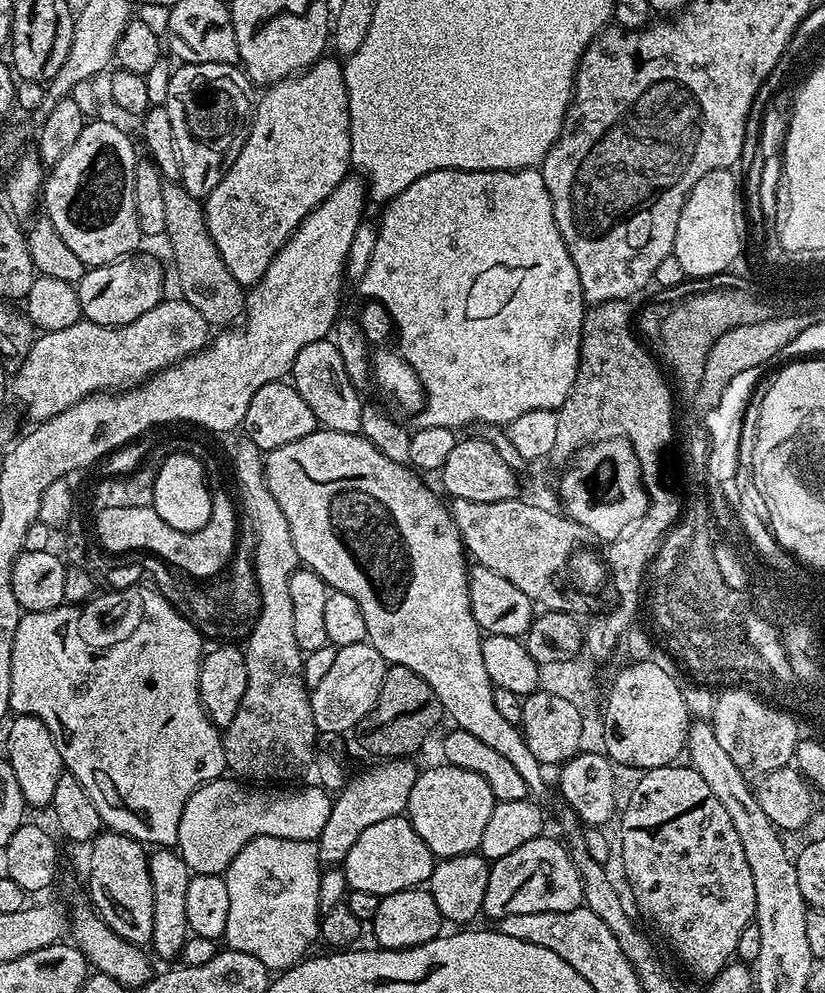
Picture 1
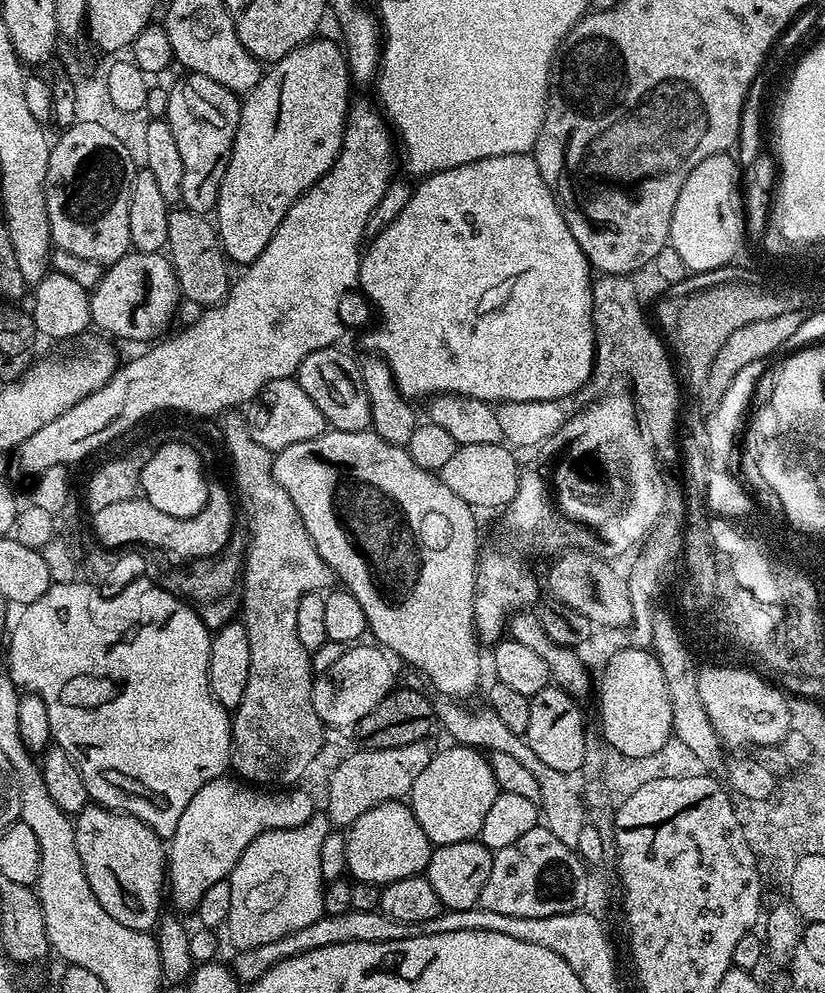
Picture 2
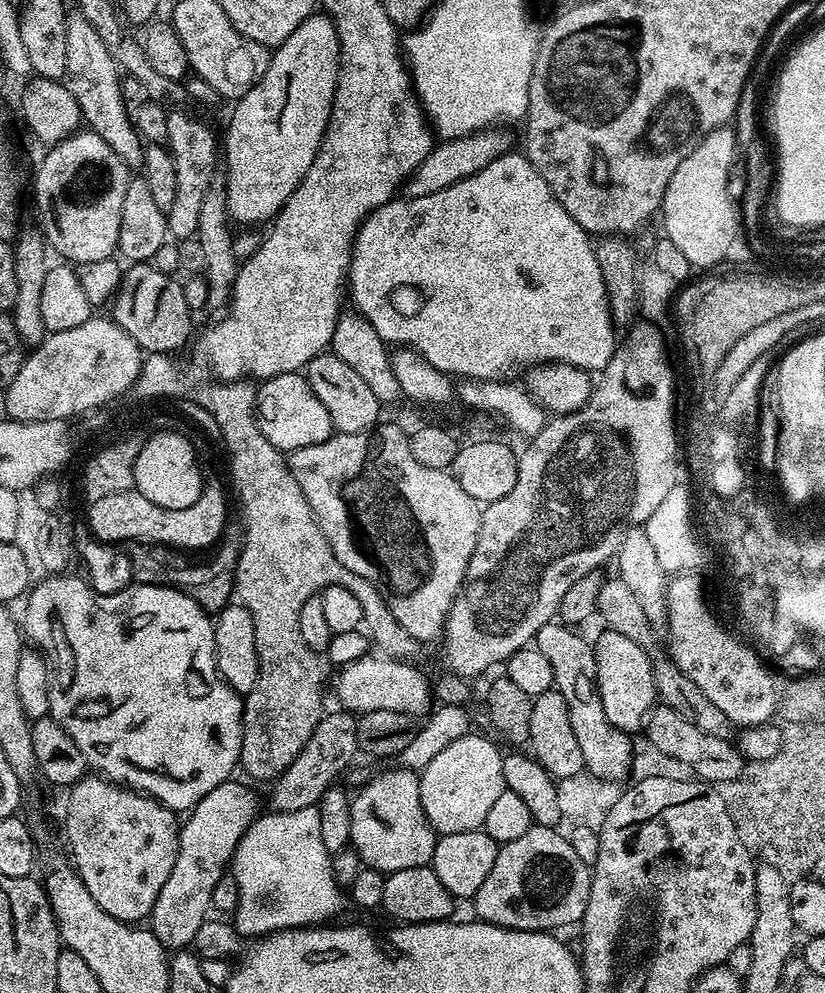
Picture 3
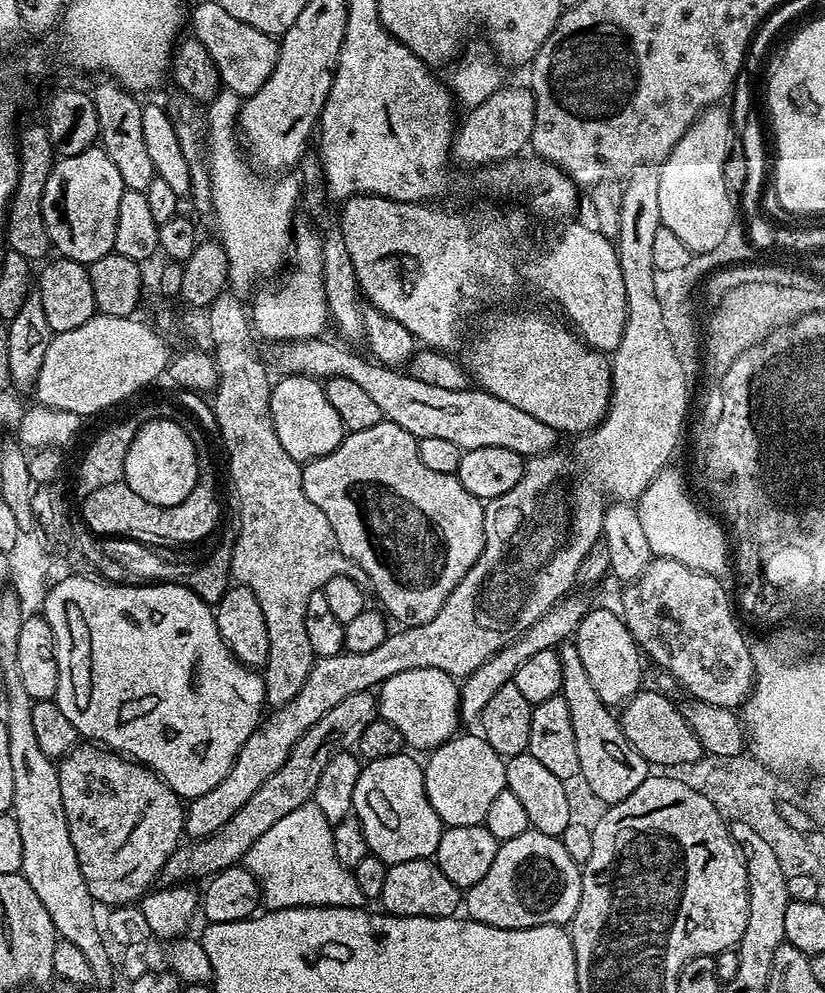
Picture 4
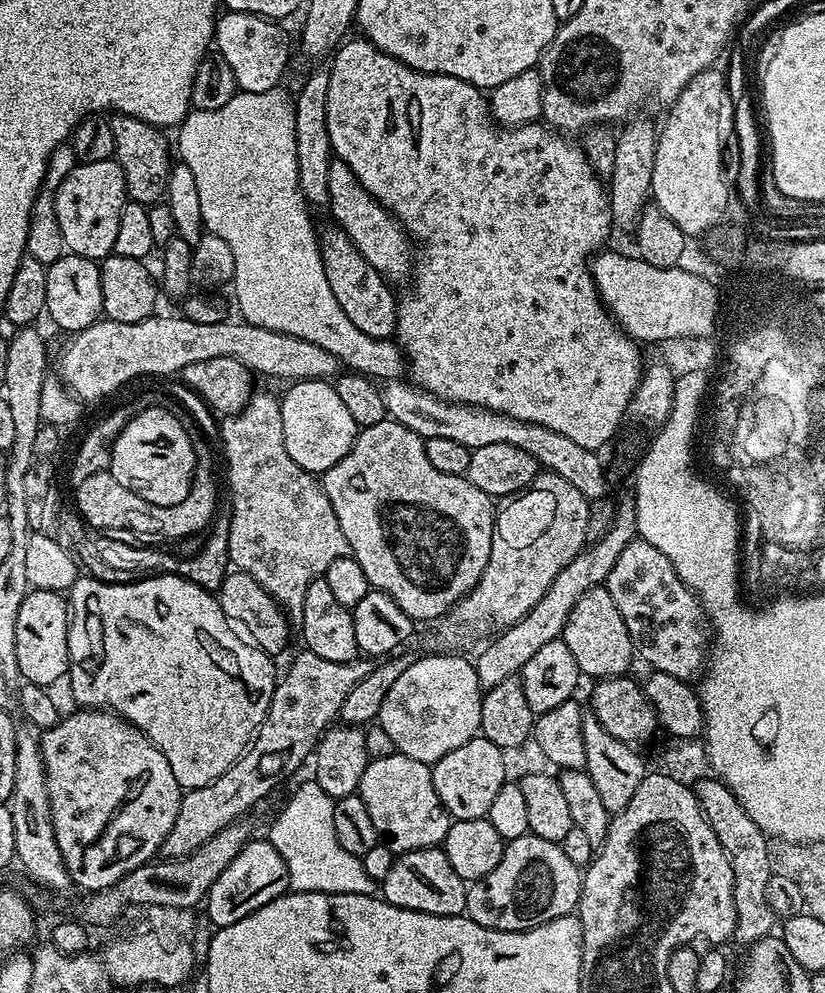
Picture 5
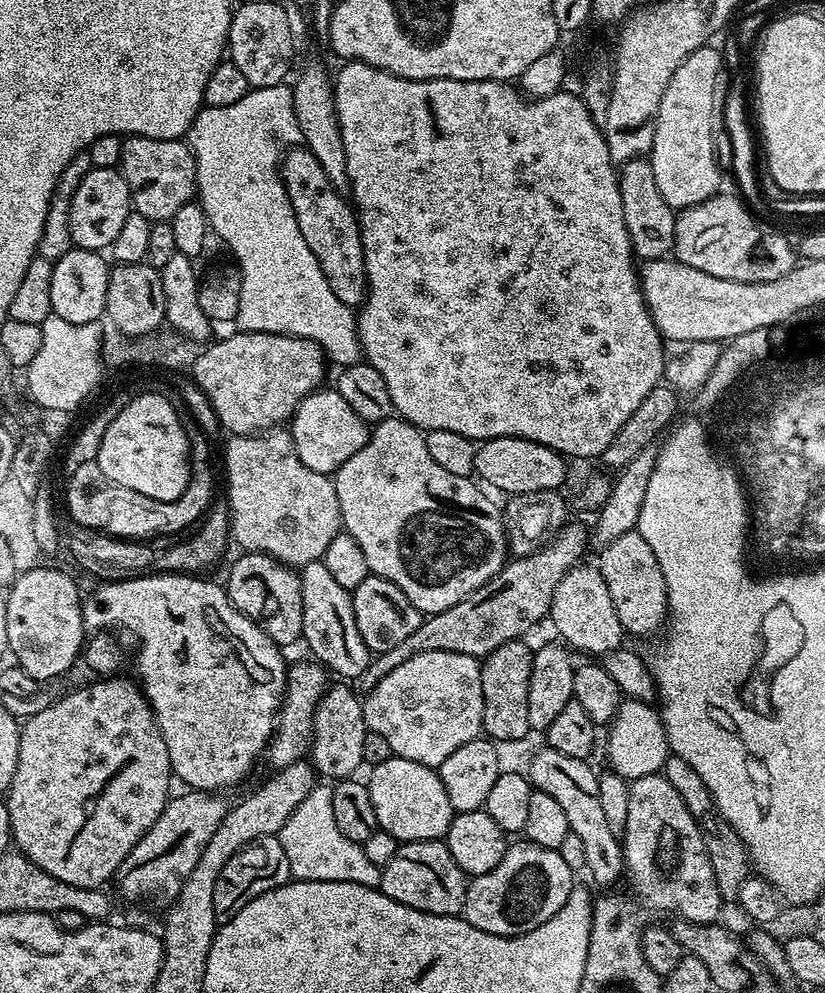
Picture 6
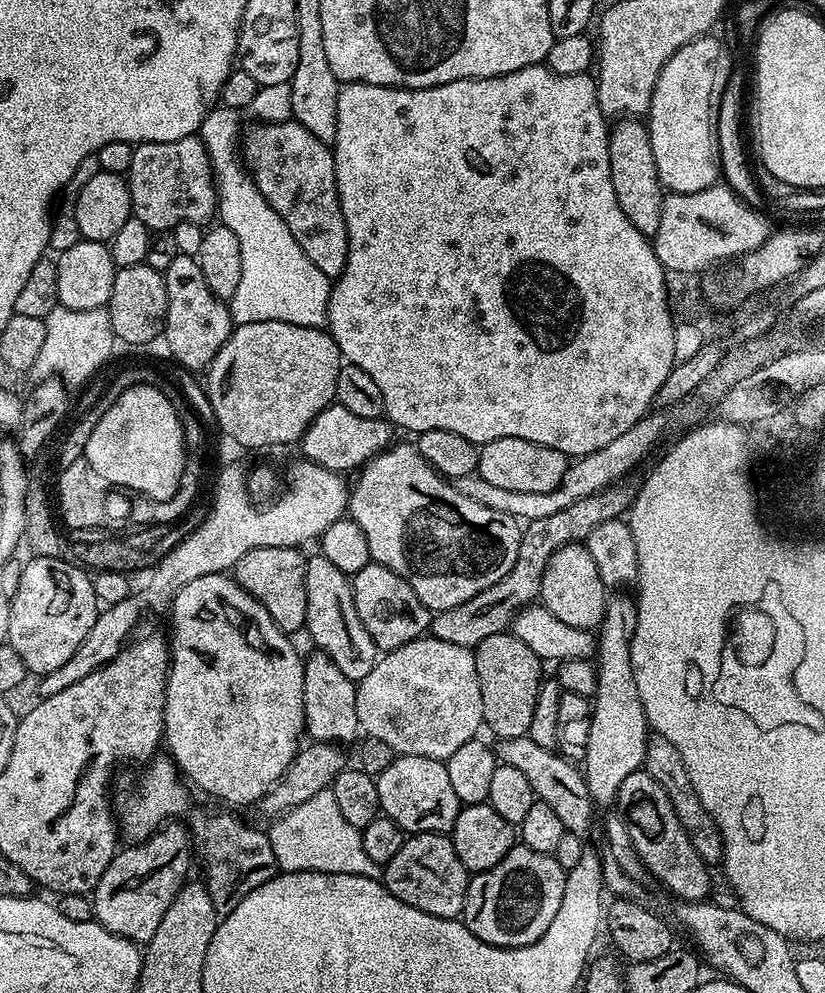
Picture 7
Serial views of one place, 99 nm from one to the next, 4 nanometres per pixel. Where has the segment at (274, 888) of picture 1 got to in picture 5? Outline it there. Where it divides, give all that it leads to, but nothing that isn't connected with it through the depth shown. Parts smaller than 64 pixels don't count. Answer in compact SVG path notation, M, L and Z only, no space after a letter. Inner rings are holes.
M308 778L305 784L296 788L296 793L284 804L284 809L276 816L272 829L266 832L267 839L272 841L274 850L282 854L288 871L288 886L294 892L325 892L326 894L366 894L373 895L378 884L366 874L359 856L342 850L338 834L334 834L334 801L332 796L316 784L315 779Z

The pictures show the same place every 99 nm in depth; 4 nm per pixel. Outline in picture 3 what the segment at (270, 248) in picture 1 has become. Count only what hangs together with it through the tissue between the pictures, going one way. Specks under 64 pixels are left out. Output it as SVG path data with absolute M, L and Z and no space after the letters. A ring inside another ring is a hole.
M313 14L307 16L302 22L302 26L298 26L298 30L294 30L294 34L290 34L290 38L286 38L286 42L282 42L280 47L269 55L266 74L262 74L262 78L259 82L231 105L232 117L228 120L228 129L222 132L222 160L223 163L224 160L228 163L228 212L233 216L231 219L235 221L237 225L239 225L238 223L260 224L263 220L265 220L265 222L271 221L279 214L281 208L288 203L288 200L294 194L294 190L302 182L306 170L310 170L310 166L322 146L322 138L326 134L326 126L330 122L330 110L334 102L339 73L340 43L338 42L338 34L336 33L336 27L334 26L332 17L327 14Z

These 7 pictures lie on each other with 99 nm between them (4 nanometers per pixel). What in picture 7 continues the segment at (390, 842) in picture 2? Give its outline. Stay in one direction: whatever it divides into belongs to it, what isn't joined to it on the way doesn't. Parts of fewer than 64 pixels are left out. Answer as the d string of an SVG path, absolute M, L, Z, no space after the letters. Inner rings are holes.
M397 755L396 760L382 775L376 777L378 786L378 798L380 799L380 811L394 821L405 833L438 832L451 833L454 822L458 818L462 807L458 794L454 794L454 786L450 783L450 774L446 774L446 763L434 758L422 758L421 756Z

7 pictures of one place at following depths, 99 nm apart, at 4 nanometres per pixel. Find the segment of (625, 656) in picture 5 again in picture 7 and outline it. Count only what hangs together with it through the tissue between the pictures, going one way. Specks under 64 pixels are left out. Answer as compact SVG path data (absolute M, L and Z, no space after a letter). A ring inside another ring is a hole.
M583 543L562 546L553 554L550 562L546 562L538 600L546 610L550 610L550 614L554 614L554 618L566 622L569 626L589 630L599 629L604 617L606 587L599 577L590 550L585 548Z

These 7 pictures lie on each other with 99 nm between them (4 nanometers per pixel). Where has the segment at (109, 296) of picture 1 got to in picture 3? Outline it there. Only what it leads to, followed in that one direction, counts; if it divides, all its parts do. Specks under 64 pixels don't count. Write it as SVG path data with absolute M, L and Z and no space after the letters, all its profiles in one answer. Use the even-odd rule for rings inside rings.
M152 262L132 264L129 269L121 275L120 288L112 298L111 319L126 330L145 353L179 353L179 348L184 343L185 347L194 336L191 322L184 317L188 312L188 296L183 286L175 280L175 275L163 273Z

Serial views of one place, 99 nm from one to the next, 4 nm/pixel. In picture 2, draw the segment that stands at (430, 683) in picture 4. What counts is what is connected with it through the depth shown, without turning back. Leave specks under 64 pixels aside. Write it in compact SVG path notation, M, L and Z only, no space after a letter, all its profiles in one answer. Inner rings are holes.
M360 642L349 647L342 654L342 658L334 662L334 666L313 679L314 714L318 714L320 721L329 729L351 729L362 718L366 718L366 714L370 714L370 710L374 710L374 706L378 706L378 702L382 702L382 698L386 698L392 691L394 681L391 662L393 663L379 647L371 643Z

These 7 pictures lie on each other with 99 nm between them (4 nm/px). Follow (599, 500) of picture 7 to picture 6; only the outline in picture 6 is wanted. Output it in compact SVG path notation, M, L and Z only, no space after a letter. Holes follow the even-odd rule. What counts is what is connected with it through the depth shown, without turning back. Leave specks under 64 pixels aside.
M580 522L565 523L551 537L550 542L537 548L529 556L509 559L497 576L490 578L490 582L474 590L465 600L459 600L454 606L450 606L450 610L425 615L418 630L414 630L414 634L410 634L410 638L405 638L399 646L373 655L366 670L358 678L359 687L367 690L378 686L378 682L382 682L382 678L386 678L390 670L402 666L402 662L406 662L406 658L414 658L414 654L446 650L483 658L506 642L527 637L527 632L543 616L545 619L551 613L558 582L585 557L583 554L589 544L590 532L587 525Z

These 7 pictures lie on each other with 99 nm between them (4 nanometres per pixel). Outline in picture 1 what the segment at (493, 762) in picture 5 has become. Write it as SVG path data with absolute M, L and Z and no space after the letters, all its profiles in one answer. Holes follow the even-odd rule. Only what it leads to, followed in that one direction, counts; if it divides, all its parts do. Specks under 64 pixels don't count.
M447 762L439 763L425 772L423 769L417 775L414 790L410 790L410 802L406 813L408 821L414 826L414 830L418 830L418 838L426 842L433 857L461 856L477 851L482 842L482 834L486 830L486 822L490 819L490 814L494 814L496 795L490 790L490 786L486 786L486 778L474 774L474 770L462 770Z

